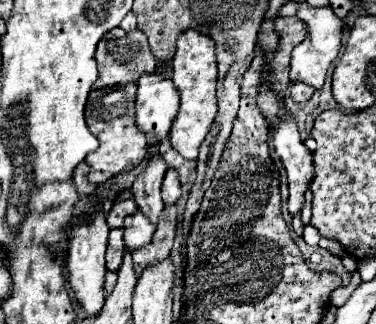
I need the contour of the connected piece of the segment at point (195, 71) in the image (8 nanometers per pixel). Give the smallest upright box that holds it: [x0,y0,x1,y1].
[170,30,218,160]

